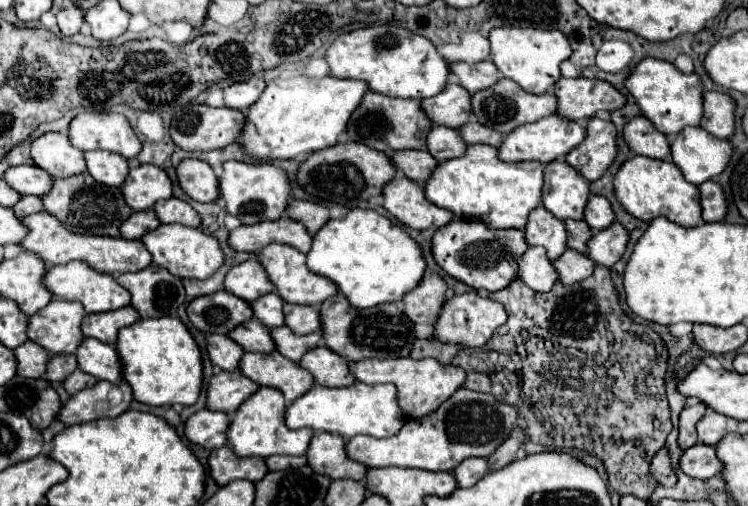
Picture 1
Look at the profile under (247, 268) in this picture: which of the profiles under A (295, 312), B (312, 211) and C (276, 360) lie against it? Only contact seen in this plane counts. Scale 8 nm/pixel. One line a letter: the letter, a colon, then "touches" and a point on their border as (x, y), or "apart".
A: apart
B: apart
C: apart

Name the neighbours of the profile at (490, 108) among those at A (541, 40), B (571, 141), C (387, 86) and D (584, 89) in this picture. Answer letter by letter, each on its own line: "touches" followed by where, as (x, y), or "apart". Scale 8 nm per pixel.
A: touches (524, 89)
B: touches (531, 122)
C: apart
D: touches (556, 101)

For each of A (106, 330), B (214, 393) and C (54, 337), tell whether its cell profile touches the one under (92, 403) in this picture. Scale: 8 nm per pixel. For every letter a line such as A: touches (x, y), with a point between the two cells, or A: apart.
A: apart
B: apart
C: apart

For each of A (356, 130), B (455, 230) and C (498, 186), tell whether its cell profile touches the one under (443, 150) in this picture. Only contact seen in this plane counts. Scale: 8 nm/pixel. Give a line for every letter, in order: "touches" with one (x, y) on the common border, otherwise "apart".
A: touches (426, 137)
B: apart
C: touches (456, 157)

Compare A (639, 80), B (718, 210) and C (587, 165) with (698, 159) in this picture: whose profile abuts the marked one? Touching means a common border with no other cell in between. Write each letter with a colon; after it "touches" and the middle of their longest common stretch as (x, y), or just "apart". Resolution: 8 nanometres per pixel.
A: touches (683, 128)
B: touches (707, 180)
C: apart

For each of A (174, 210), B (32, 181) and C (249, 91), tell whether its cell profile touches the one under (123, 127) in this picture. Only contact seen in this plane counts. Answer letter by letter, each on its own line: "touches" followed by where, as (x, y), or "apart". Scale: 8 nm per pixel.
A: apart
B: apart
C: apart

